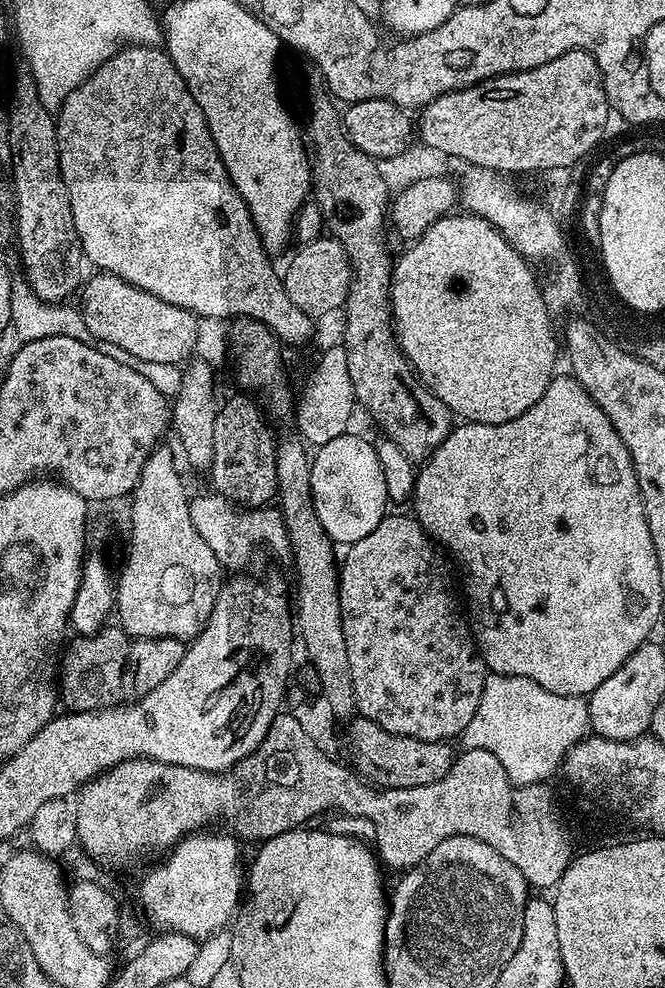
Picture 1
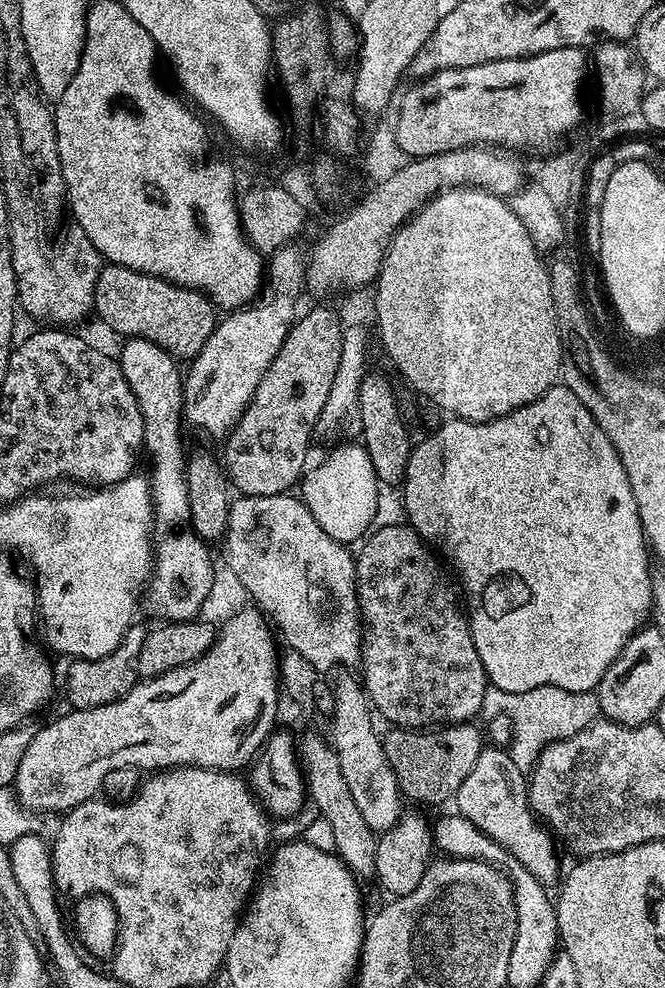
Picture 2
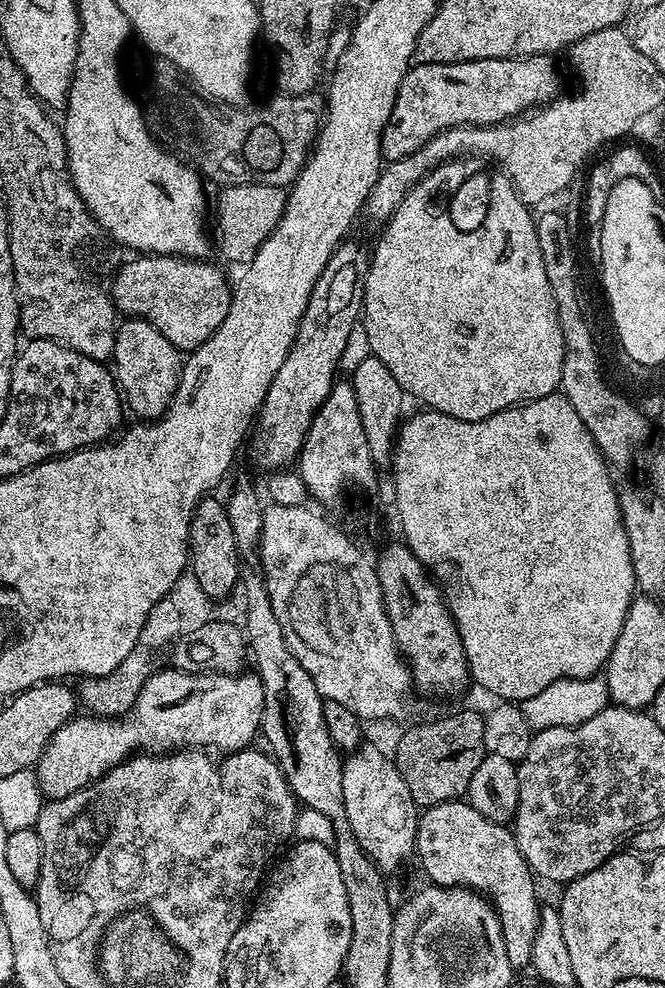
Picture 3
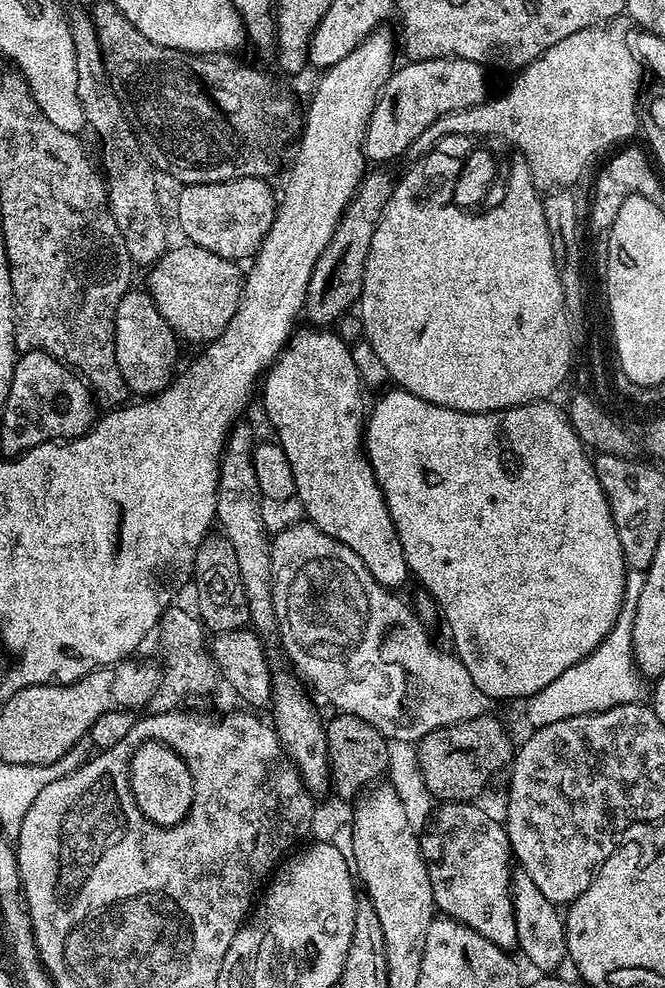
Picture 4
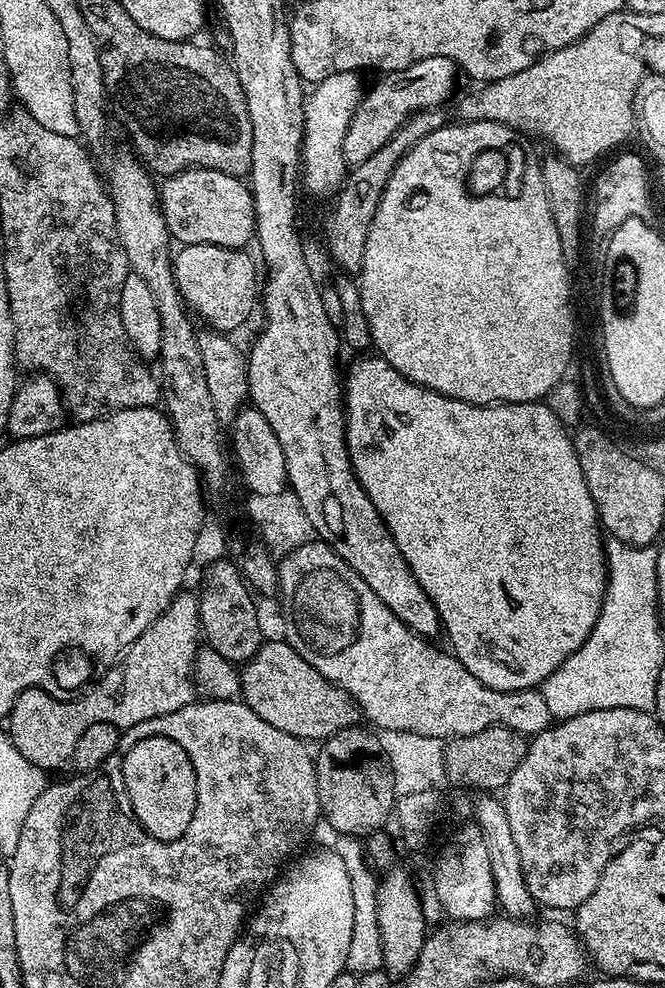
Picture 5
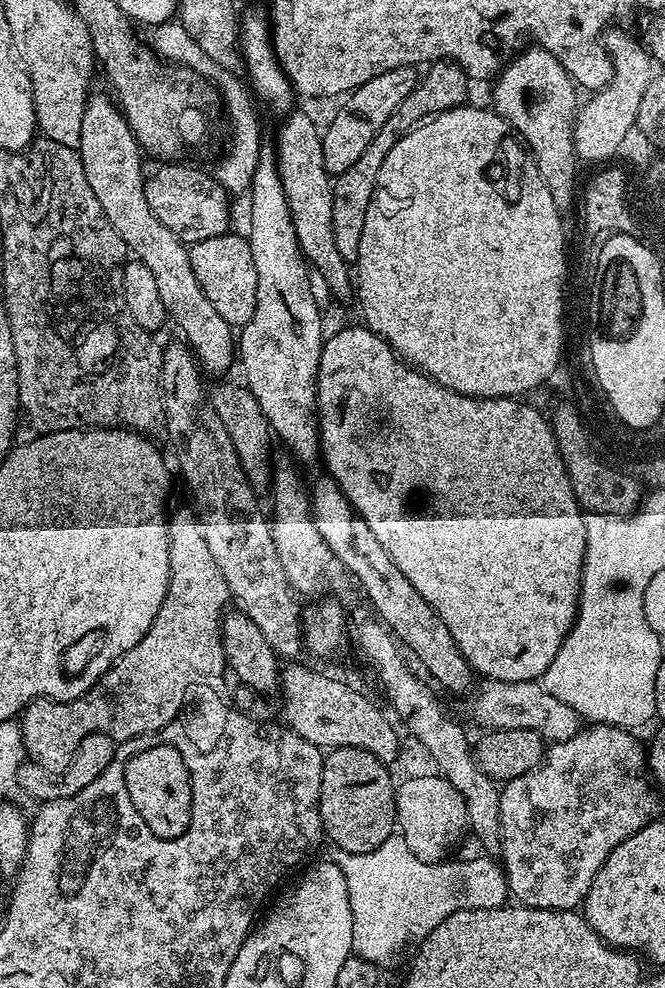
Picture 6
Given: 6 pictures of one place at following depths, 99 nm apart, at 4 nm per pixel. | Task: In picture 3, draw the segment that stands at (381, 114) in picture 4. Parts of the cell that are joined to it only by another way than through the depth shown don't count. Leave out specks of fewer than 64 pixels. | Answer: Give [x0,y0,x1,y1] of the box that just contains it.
[380,55,561,162]

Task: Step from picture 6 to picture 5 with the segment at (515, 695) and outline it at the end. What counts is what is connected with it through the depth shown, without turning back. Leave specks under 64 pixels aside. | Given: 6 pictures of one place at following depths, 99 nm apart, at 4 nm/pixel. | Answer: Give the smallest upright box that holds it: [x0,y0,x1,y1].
[278,542,554,742]

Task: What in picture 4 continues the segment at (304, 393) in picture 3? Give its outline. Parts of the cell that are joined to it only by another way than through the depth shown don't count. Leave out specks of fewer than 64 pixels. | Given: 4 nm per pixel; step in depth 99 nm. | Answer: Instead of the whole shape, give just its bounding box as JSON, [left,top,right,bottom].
[304,170,394,325]

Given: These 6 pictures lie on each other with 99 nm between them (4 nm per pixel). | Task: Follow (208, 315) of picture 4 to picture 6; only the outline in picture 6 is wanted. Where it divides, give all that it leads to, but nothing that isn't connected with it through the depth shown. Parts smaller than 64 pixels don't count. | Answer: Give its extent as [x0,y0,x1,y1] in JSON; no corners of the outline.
[190,230,258,326]

